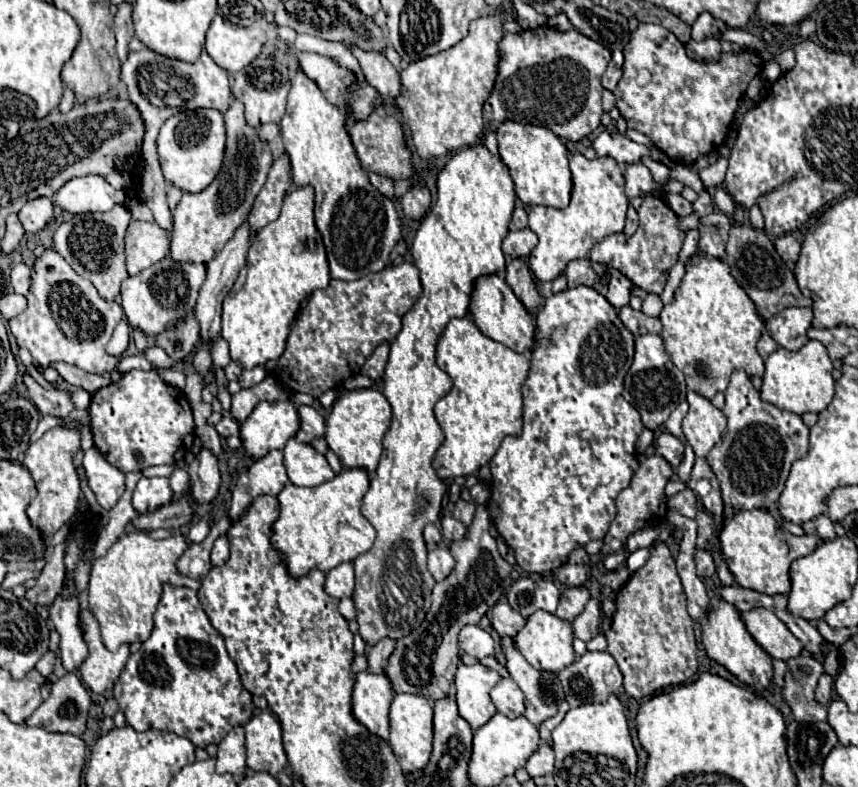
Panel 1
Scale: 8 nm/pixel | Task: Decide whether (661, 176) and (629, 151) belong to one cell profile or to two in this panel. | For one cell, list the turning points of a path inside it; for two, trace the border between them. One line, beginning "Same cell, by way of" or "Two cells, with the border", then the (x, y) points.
Two cells, with the border (641, 163), (641, 158), (643, 158), (643, 156), (646, 155), (652, 156), (655, 160), (661, 160)

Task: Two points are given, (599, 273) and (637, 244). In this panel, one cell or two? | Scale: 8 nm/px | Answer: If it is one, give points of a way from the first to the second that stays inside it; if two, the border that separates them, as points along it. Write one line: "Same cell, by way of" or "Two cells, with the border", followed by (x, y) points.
Two cells, with the border (589, 257), (593, 262), (614, 266), (618, 271), (627, 276), (636, 287)

